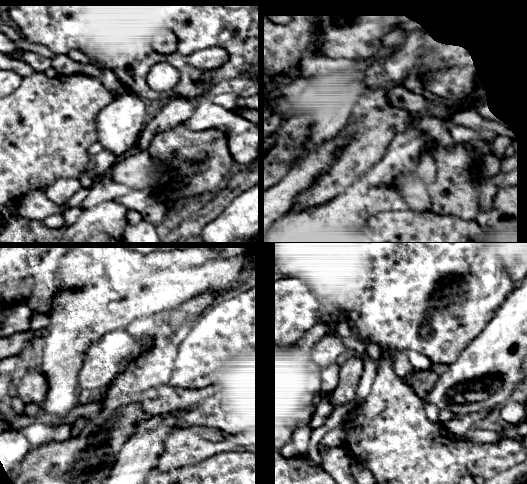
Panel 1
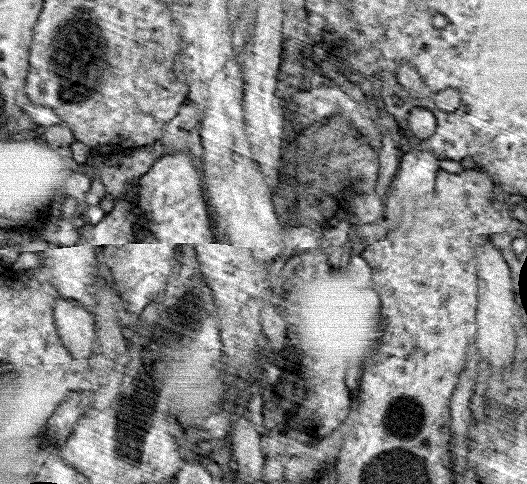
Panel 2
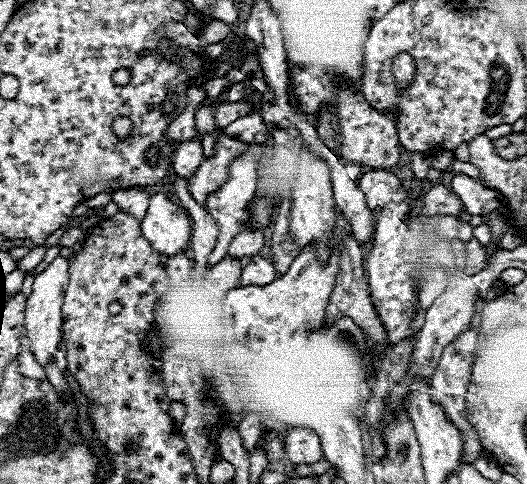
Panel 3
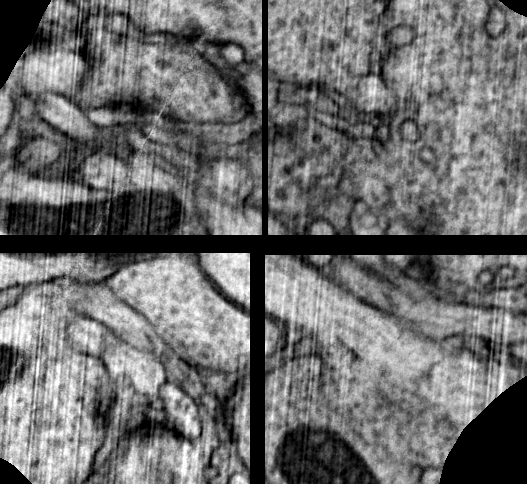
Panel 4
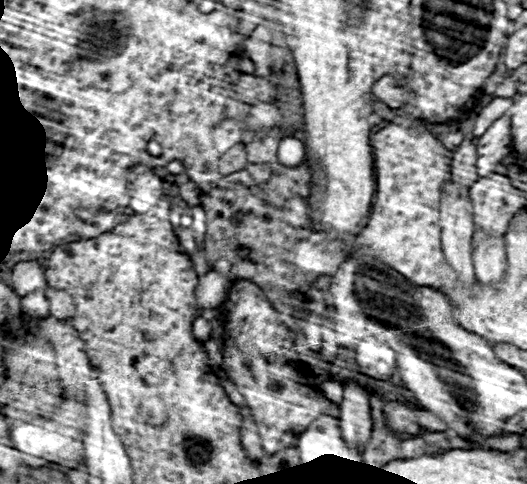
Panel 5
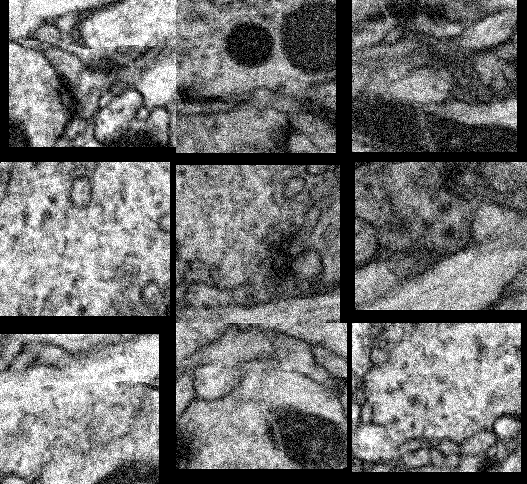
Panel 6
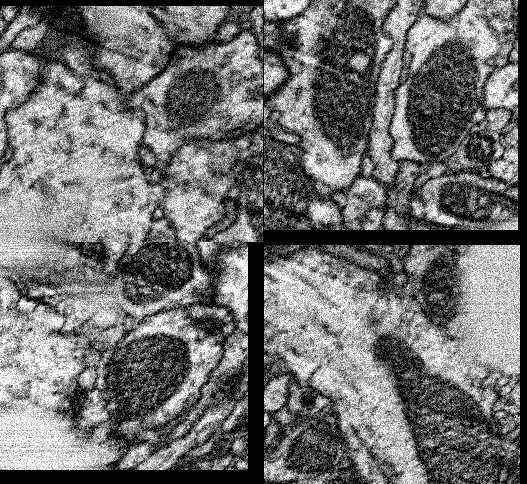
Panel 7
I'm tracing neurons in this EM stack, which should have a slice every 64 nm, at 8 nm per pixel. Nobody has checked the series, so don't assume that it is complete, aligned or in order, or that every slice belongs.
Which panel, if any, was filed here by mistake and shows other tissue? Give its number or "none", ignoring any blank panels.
7

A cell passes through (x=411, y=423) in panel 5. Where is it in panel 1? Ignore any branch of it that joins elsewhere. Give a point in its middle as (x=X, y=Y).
(x=32, y=388)

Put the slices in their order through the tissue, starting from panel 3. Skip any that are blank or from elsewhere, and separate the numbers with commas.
3, 1, 2, 6, 4, 5

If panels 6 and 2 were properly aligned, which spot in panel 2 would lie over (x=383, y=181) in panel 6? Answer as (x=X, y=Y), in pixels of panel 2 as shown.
(x=359, y=150)

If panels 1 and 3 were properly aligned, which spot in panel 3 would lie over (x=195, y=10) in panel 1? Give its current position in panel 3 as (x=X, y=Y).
(x=121, y=87)

